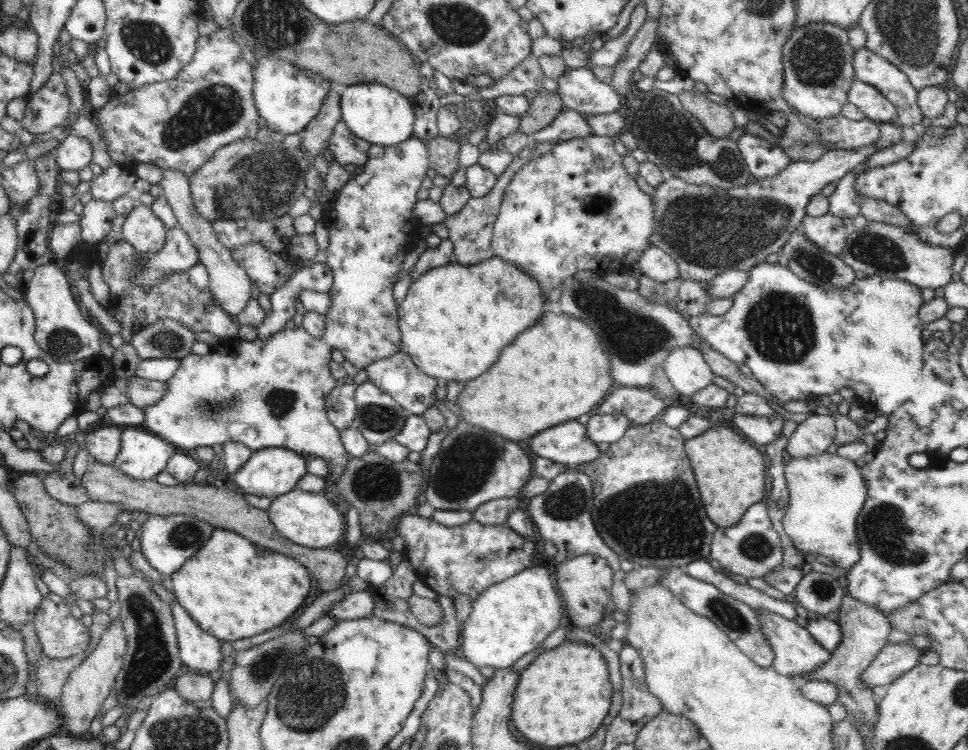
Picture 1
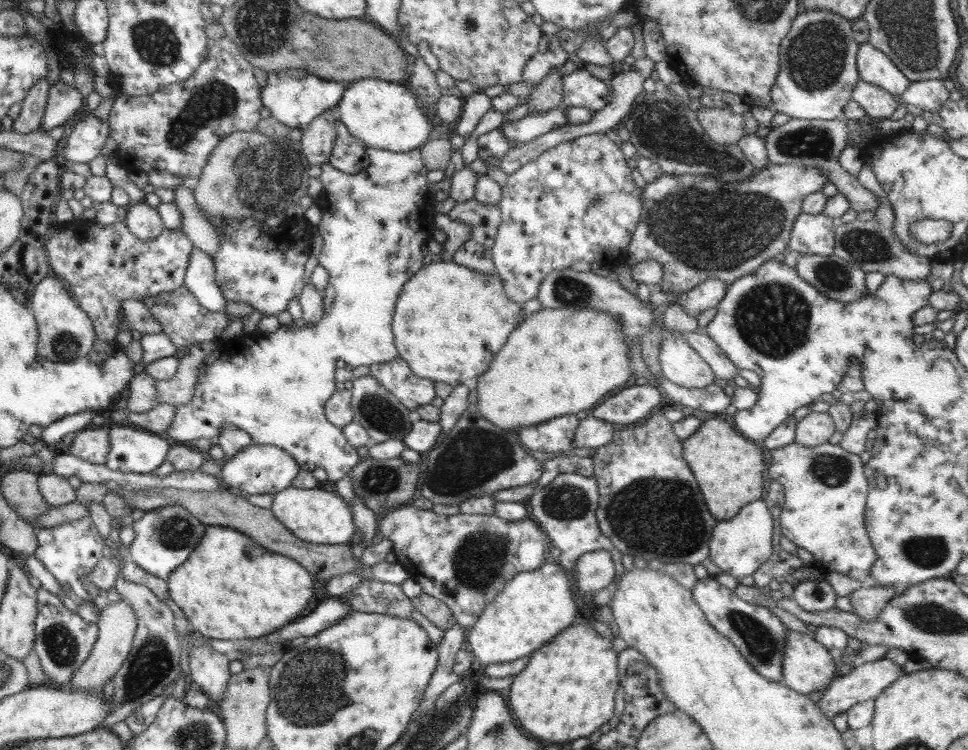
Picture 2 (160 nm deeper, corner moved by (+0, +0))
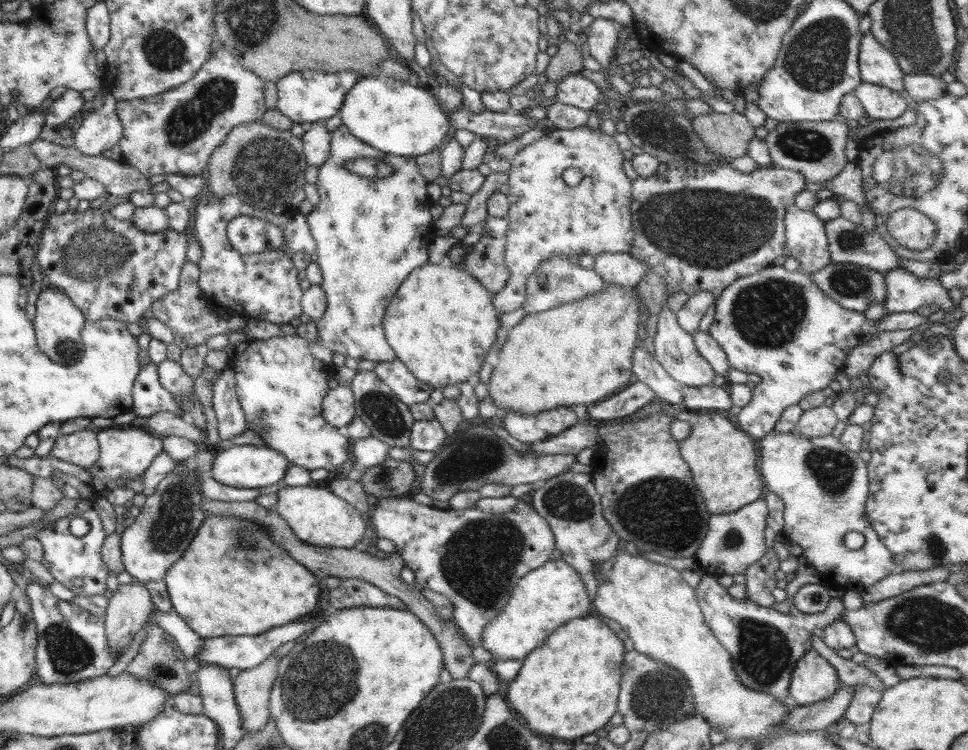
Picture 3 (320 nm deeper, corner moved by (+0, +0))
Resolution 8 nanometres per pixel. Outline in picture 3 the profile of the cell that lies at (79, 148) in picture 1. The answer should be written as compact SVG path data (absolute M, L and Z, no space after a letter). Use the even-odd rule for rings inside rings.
M104 87L102 91L104 104L90 112L76 134L72 135L75 148L88 156L101 155L112 148L114 144L118 144L124 133L116 116L117 100Z

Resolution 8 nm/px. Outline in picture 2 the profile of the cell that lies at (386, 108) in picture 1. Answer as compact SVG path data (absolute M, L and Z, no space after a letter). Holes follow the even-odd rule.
M376 77L364 78L346 85L337 106L340 110L340 121L350 134L366 146L380 150L408 152L420 149L430 140L430 133L434 130L433 122L424 116L419 100L407 84Z

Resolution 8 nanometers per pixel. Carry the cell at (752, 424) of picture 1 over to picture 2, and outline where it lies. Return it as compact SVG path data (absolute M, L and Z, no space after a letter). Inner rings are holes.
M775 258L764 262L756 271L741 276L738 280L729 283L724 298L716 306L716 314L713 319L703 328L703 331L716 341L716 344L727 354L727 357L740 369L752 370L756 372L761 380L761 385L758 387L758 400L756 404L748 410L738 410L733 414L735 428L745 435L746 438L753 442L761 443L779 424L790 418L801 406L810 405L822 394L831 393L834 389L840 387L841 380L848 370L852 358L858 360L861 364L862 382L868 394L876 401L881 400L914 400L916 404L926 404L926 392L924 396L916 396L916 392L920 392L920 388L916 388L916 368L912 368L912 348L914 348L914 326L912 314L916 310L920 310L923 306L928 305L928 297L932 294L932 289L927 281L902 280L894 275L886 275L885 280L878 288L875 294L867 293L856 302L840 302L823 294L820 294L816 288L808 284L807 280L802 280L800 275L796 273L795 268L789 268L783 262L776 262Z

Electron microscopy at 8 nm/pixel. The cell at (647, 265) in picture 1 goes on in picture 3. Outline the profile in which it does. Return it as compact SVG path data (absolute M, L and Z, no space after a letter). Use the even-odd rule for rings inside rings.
M600 253L594 257L593 272L608 283L636 287L650 266L629 253Z

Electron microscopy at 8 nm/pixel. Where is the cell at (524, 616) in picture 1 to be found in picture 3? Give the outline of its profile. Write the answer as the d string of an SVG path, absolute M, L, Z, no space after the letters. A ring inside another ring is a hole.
M548 559L518 581L504 611L485 626L480 645L493 654L493 661L526 658L561 624L590 613L592 601L586 592L575 568L562 559Z

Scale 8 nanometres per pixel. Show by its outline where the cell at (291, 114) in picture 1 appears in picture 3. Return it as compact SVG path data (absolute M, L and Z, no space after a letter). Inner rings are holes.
M304 70L302 72L289 72L276 82L278 89L277 107L280 114L292 120L292 123L303 124L322 122L334 117L341 109L346 93L363 76L357 72L338 72L338 74L324 74L320 70Z

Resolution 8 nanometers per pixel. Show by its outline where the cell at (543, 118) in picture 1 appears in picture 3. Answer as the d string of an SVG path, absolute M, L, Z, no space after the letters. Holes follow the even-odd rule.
M565 39L558 42L556 50L551 51L551 60L546 68L548 81L558 84L565 76L582 71L582 49Z

